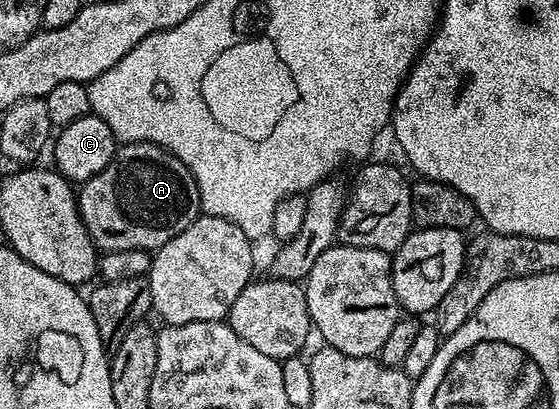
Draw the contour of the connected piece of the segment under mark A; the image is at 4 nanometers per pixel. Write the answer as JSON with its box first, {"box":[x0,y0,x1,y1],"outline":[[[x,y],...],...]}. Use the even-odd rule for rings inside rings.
{"box":[77,142,202,251],"outline":[[[127,142],[117,147],[112,161],[96,176],[81,183],[77,191],[78,211],[84,228],[99,251],[159,250],[172,236],[184,232],[202,214],[200,188],[190,169],[163,146],[151,142]]]}

